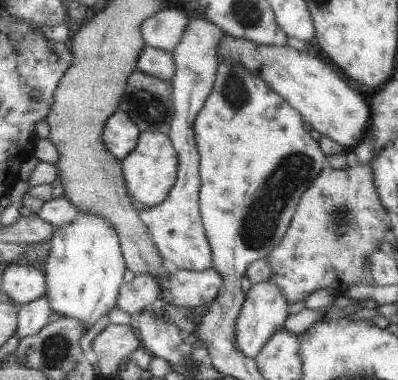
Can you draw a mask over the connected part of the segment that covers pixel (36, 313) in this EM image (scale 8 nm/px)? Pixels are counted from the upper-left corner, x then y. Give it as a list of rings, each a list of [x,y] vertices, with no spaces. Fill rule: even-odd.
[[[43,297],[19,306],[18,331],[20,339],[37,335],[56,316],[49,298]]]

